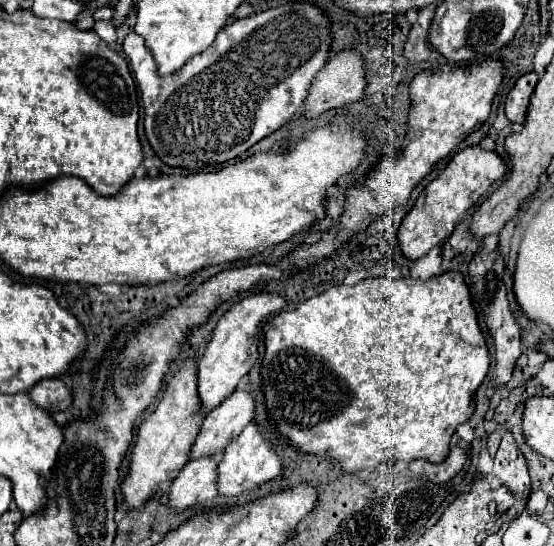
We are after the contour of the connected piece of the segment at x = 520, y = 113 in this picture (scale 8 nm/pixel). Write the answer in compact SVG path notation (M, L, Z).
M530 72L524 74L516 86L512 88L512 92L506 98L506 116L514 122L514 124L524 124L526 122L526 114L528 114L528 106L530 106L530 98L534 94L534 88L538 84L538 74Z

